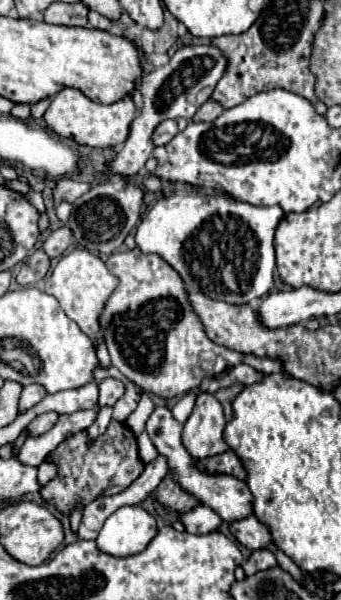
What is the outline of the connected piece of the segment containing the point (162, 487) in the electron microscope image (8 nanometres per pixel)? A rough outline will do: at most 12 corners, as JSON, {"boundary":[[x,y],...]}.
{"boundary":[[171,473],[151,493],[165,509],[183,515],[203,505]]}

